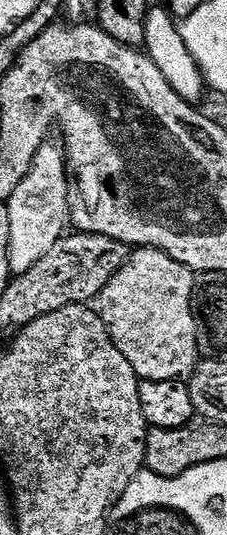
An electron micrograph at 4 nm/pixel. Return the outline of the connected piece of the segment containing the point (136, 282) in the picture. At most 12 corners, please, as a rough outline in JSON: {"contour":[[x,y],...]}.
{"contour":[[130,251],[95,304],[142,381],[199,363],[195,274]]}

